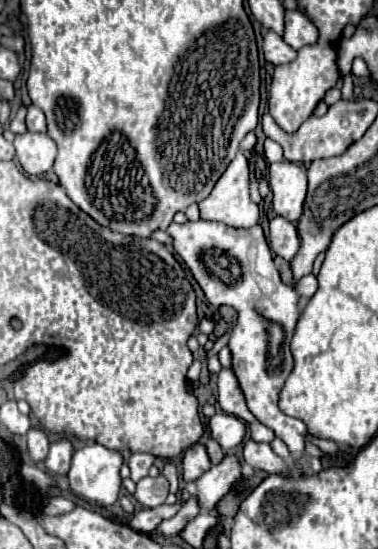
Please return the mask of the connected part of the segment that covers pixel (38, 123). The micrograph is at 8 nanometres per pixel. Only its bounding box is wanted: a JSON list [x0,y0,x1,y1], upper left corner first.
[26,105,46,131]

